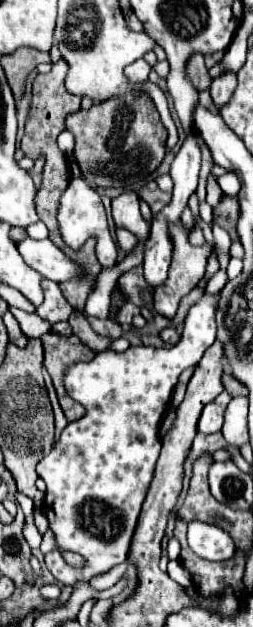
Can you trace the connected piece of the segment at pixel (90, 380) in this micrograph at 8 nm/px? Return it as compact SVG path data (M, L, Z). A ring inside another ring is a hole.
M202 296L198 304L194 304L184 320L184 334L182 340L168 348L150 348L150 346L130 346L124 352L104 350L98 352L94 360L90 362L76 362L70 364L64 372L64 388L68 396L76 402L80 402L86 408L86 414L70 422L62 434L60 440L52 446L50 454L44 456L42 462L38 462L38 476L46 482L46 498L44 502L52 502L46 508L46 518L50 522L50 530L56 538L56 548L46 554L46 566L54 574L54 578L66 586L74 586L78 582L90 582L94 576L108 572L120 562L126 562L130 552L130 540L134 536L134 528L140 516L142 500L146 498L146 492L150 488L150 480L154 478L156 460L160 456L160 422L168 410L174 386L178 382L178 376L190 368L196 366L202 358L204 350L210 348L216 340L216 322L214 322L214 310L216 310L218 296ZM64 552L78 552L86 558L84 570L70 568L62 554Z

